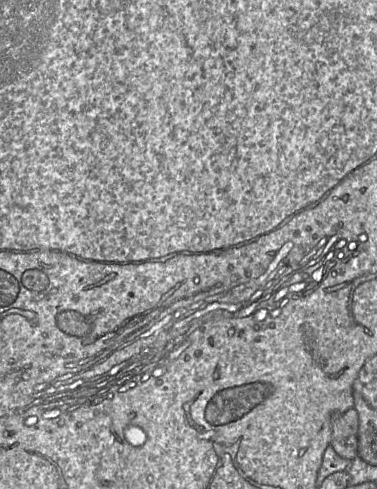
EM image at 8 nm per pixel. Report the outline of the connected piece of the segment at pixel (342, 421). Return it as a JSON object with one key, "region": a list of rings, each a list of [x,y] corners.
{"region":[[[353,407],[332,416],[332,437],[330,445],[342,458],[353,460],[358,456],[359,416]]]}

